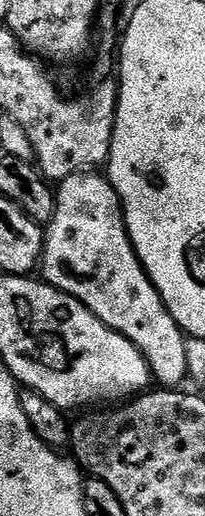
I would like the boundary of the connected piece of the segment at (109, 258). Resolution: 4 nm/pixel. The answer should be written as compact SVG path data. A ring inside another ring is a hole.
M85 171L70 175L59 182L55 194L56 210L46 226L44 235L43 280L78 299L95 317L102 319L106 327L130 339L130 343L134 343L134 347L138 347L138 351L146 359L157 386L183 386L180 384L189 380L189 342L180 324L172 318L170 311L164 306L162 295L156 290L156 284L148 277L136 248L128 238L124 208L120 206L120 196L116 194L115 187L103 172Z

